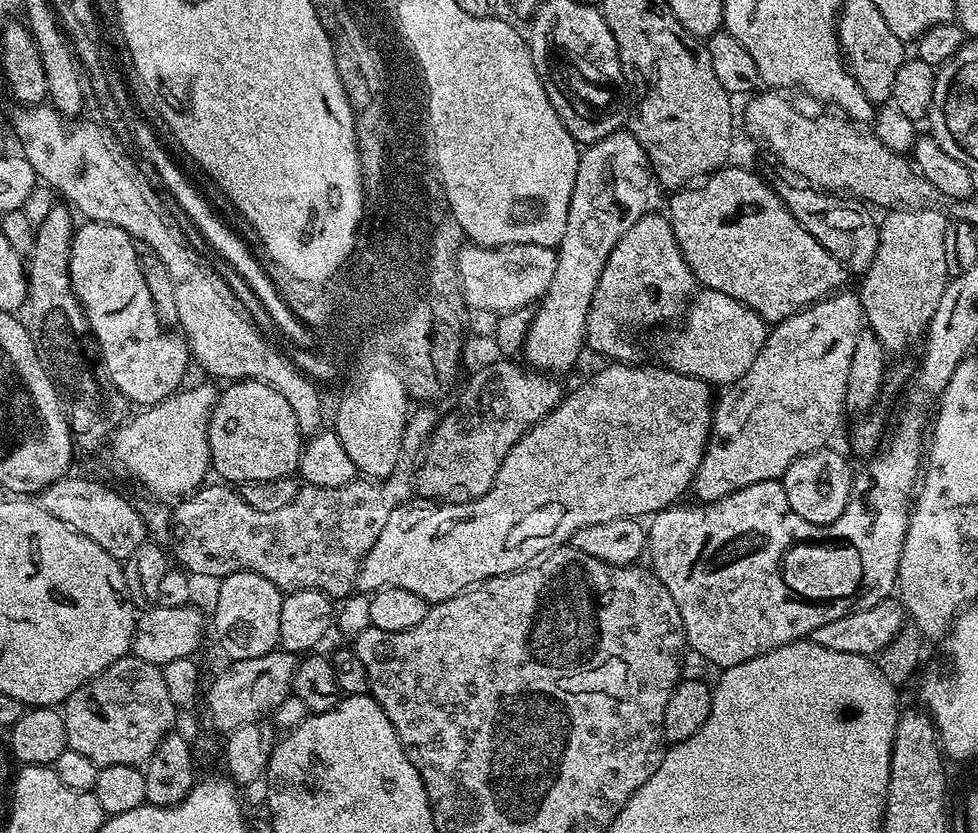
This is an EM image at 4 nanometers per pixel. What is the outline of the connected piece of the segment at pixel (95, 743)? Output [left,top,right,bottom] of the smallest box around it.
[62,655,178,765]

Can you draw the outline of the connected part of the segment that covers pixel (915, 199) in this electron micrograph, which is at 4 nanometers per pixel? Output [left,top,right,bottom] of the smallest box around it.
[744,90,941,210]

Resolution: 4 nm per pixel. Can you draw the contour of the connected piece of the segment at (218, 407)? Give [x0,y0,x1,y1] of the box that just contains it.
[208,380,302,486]

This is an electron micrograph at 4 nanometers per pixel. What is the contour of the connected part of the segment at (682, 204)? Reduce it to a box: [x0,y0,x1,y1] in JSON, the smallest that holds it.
[666,168,846,326]

